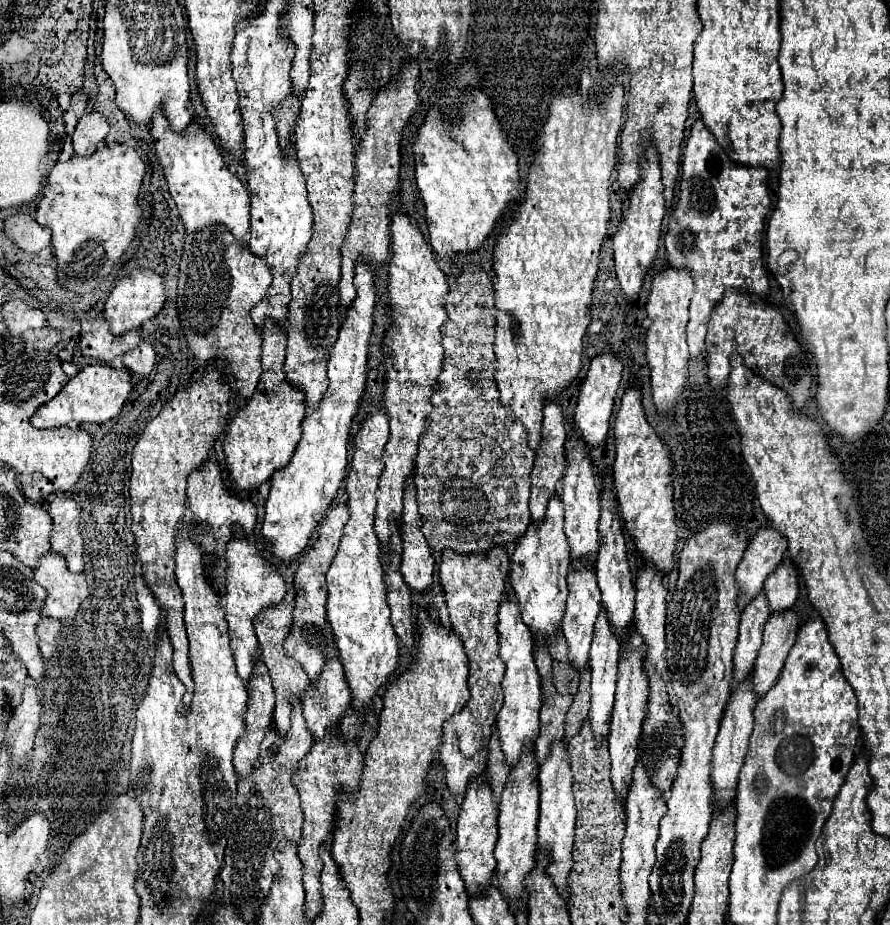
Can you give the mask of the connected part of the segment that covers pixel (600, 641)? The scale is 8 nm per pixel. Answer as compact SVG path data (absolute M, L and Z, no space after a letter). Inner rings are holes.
M603 607L599 613L599 619L595 621L595 635L591 643L591 653L589 653L589 665L591 665L591 709L589 709L589 719L591 727L595 733L597 745L603 743L603 739L609 733L609 719L611 719L611 709L615 701L615 683L617 683L617 661L619 661L619 641L611 637L611 625L607 625L607 617L603 617Z

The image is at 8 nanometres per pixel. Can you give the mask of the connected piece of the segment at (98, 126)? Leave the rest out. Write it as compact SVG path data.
M101 113L85 115L79 121L75 137L73 137L75 153L79 157L87 157L87 155L95 153L101 147L101 143L105 141L107 133L109 133L109 125L107 125L107 121L103 119Z

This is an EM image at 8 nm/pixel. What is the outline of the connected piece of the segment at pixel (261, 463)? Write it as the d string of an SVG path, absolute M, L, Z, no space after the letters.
M267 321L263 325L263 373L251 399L241 407L229 421L223 449L227 457L229 477L237 489L257 489L261 483L269 481L271 475L289 463L291 453L301 437L301 421L305 417L303 391L295 385L287 385L287 375L283 373L287 333L283 325Z

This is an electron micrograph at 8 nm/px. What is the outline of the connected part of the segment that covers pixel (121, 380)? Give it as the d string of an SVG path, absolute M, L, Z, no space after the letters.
M89 365L81 369L73 379L67 381L67 385L45 405L41 405L31 415L31 425L39 429L49 427L61 427L69 423L103 423L115 417L123 403L127 401L129 393L133 389L131 373L127 373L125 367L113 369L109 365Z

